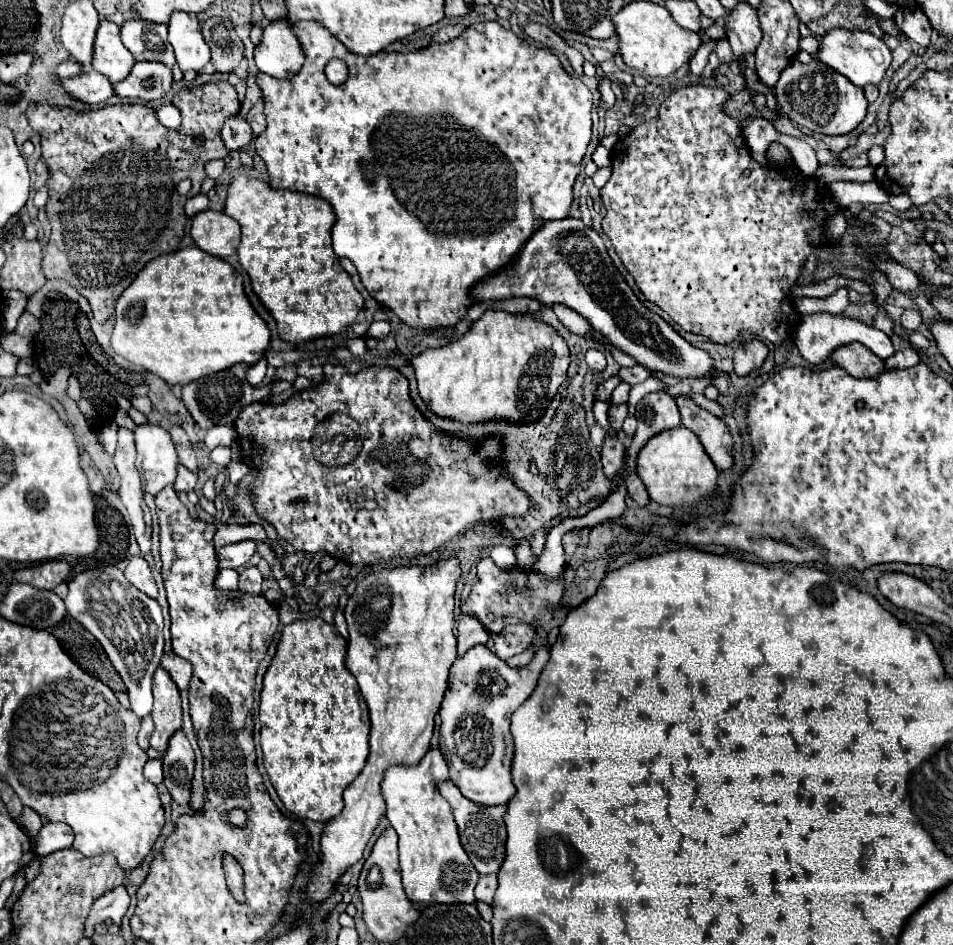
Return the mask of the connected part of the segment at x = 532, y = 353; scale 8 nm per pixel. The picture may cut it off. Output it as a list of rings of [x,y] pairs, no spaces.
[[[487,309],[465,335],[455,337],[455,341],[443,347],[425,349],[421,355],[411,359],[411,365],[415,367],[419,395],[439,415],[453,417],[463,423],[503,417],[511,421],[535,421],[543,415],[559,385],[567,379],[569,347],[551,325],[545,325],[545,321],[537,319],[535,315]]]

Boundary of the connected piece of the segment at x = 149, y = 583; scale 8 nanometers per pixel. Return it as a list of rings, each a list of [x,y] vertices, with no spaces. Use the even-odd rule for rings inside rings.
[[[133,557],[125,569],[125,577],[129,583],[133,583],[139,591],[143,591],[149,597],[157,597],[157,585],[151,575],[149,563],[143,557]]]

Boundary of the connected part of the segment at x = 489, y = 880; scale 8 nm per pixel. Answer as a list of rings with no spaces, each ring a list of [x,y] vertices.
[[[481,875],[475,887],[475,899],[491,905],[495,889],[497,889],[497,875]]]

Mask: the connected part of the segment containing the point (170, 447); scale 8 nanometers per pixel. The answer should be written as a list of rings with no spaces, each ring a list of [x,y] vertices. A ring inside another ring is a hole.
[[[139,425],[135,429],[137,469],[141,473],[143,491],[155,495],[177,479],[177,451],[167,431],[157,425]]]

